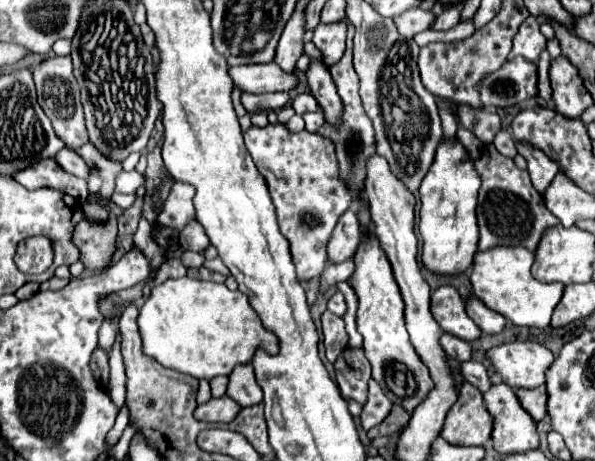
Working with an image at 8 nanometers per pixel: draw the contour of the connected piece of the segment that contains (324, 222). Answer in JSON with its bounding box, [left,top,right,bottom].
[245,124,353,280]

